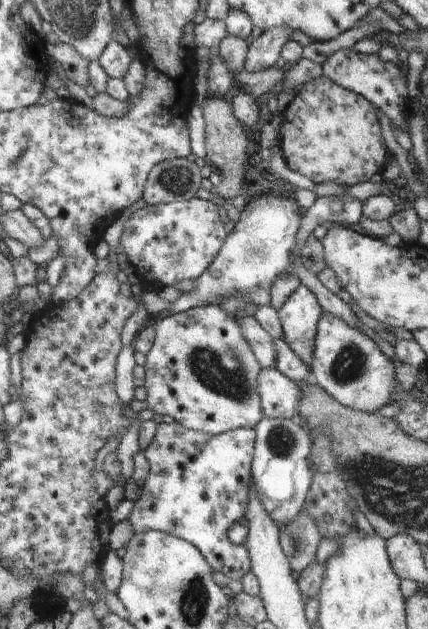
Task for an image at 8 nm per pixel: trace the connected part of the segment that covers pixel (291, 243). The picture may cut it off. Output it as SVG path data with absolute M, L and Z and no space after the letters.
M262 194L246 204L240 212L240 218L235 229L227 233L226 240L214 257L211 265L195 280L195 285L189 292L171 304L172 315L206 305L218 305L226 301L233 293L241 293L249 299L254 308L269 305L271 301L271 284L280 275L291 275L298 278L301 284L310 289L318 299L322 311L338 316L347 325L361 331L361 324L356 323L358 318L337 294L330 292L318 277L309 271L300 260L297 247L297 234L303 219L303 209L292 197L279 197L272 194Z

